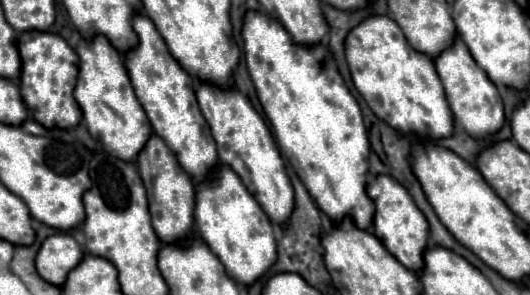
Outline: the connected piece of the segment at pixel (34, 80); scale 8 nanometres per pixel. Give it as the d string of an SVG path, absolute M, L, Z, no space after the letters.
M21 32L19 34L19 54L21 54L21 76L19 88L29 110L29 116L43 124L45 128L73 128L81 120L81 108L73 98L77 82L79 56L75 50L57 34L51 32Z

